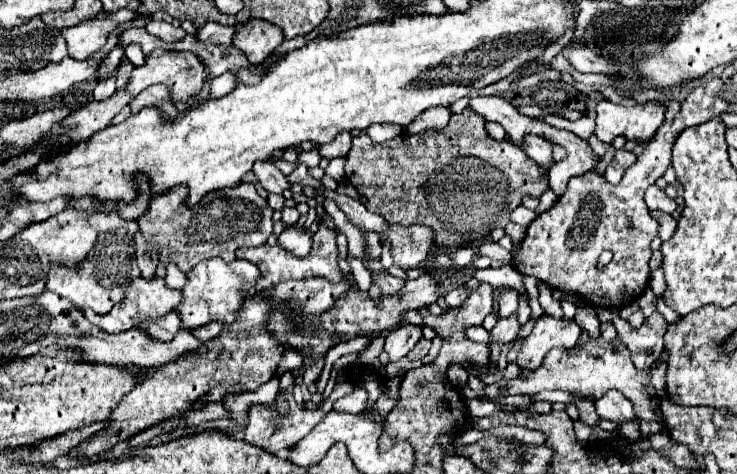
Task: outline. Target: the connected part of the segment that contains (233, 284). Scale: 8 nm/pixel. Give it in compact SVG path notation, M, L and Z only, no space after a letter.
M216 257L216 259L200 261L186 277L188 277L188 283L182 289L184 299L176 311L182 315L182 327L194 329L210 321L234 323L240 311L240 303L246 297L244 285L256 285L256 279L260 279L260 269L250 261L236 259L232 263L226 263L220 257Z

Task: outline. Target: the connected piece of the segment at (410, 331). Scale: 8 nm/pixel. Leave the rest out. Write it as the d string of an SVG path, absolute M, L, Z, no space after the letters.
M400 325L396 331L388 331L384 351L390 355L390 361L400 361L418 341L422 339L422 325Z

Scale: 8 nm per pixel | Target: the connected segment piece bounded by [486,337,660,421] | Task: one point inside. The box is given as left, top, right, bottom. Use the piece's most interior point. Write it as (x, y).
(596, 367)

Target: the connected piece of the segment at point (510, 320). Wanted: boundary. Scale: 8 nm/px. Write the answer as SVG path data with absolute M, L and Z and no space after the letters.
M512 313L508 317L500 317L496 327L490 331L490 335L492 335L492 341L510 343L518 337L520 329L522 329L522 323L518 321L518 313Z

